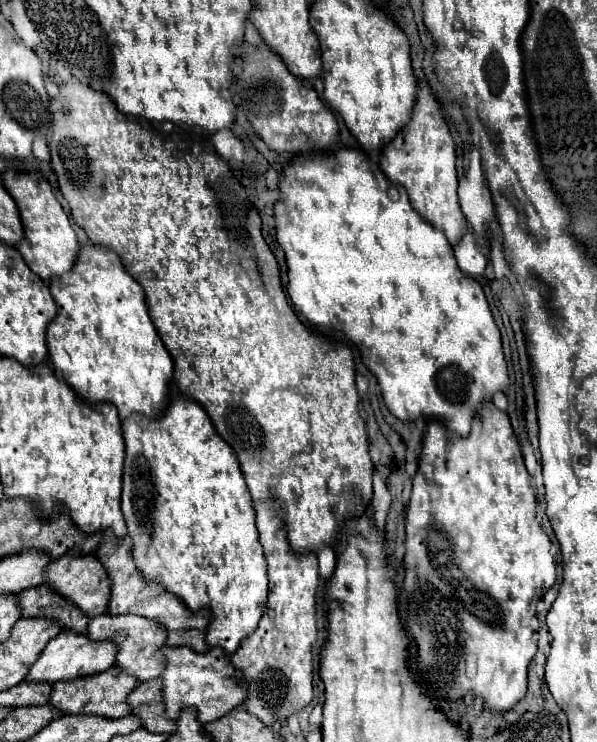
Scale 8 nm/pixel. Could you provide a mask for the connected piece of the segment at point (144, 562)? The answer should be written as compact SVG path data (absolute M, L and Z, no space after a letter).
M188 396L172 398L168 410L158 420L130 414L130 418L122 422L122 430L126 442L122 514L134 544L134 562L148 580L158 580L168 592L184 600L190 610L208 608L212 622L206 642L212 647L222 646L232 654L240 642L256 630L268 594L266 558L258 540L252 498L236 452L218 436L204 408Z

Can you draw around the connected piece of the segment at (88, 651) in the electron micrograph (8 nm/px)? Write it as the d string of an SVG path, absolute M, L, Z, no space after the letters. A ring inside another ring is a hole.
M62 630L56 640L50 640L38 662L32 666L26 680L34 682L60 682L74 680L80 676L92 676L108 670L116 662L116 644L114 642L94 642L86 634L78 634L74 630Z

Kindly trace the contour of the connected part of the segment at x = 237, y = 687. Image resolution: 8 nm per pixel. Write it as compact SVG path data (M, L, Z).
M170 646L162 650L168 658L168 666L162 672L164 680L164 702L166 702L166 716L176 720L182 708L192 706L198 710L198 720L202 724L214 722L234 710L236 706L244 704L248 694L248 684L242 680L240 672L232 666L228 654L220 648L210 648L206 654L194 652L188 646Z

